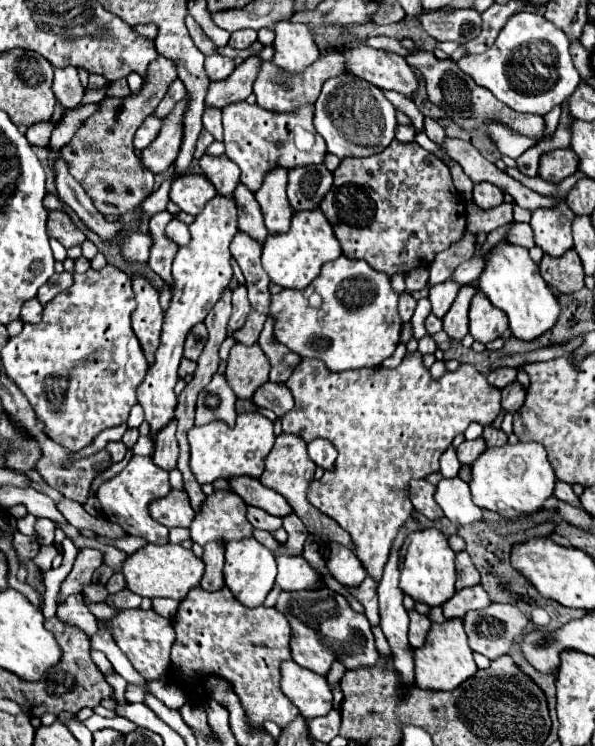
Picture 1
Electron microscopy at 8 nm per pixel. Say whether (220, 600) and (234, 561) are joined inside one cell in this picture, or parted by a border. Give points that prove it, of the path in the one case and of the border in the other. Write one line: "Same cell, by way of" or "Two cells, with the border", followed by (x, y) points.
Two cells, with the border (225, 587), (229, 588), (234, 600), (237, 600), (238, 604), (246, 608), (257, 608), (259, 605), (262, 605)

